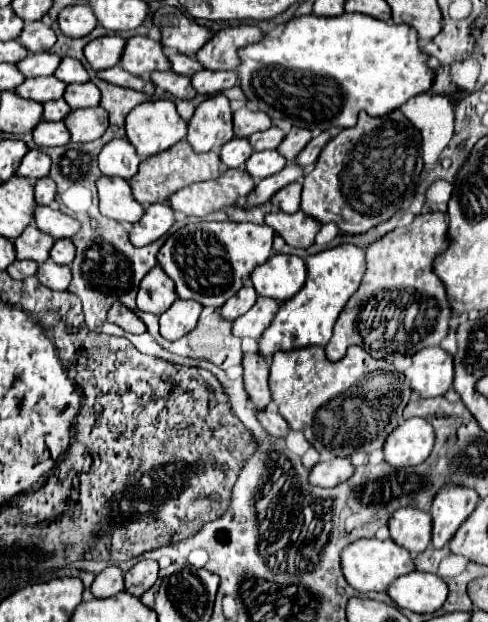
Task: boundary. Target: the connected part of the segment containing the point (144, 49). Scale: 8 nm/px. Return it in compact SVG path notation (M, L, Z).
M132 36L126 40L120 66L140 78L148 78L148 74L154 70L170 70L162 44L146 36Z

